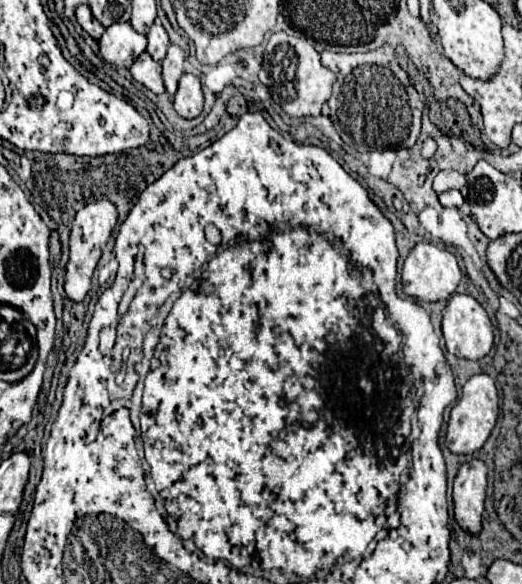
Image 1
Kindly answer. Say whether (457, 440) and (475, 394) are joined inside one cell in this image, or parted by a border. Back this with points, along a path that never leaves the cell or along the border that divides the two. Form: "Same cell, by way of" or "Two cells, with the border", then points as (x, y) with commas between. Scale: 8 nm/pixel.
Same cell, by way of (470, 418)

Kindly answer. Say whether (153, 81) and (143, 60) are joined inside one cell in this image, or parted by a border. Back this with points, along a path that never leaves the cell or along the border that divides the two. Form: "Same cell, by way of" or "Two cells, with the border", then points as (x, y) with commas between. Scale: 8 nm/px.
Same cell, by way of (145, 72)

